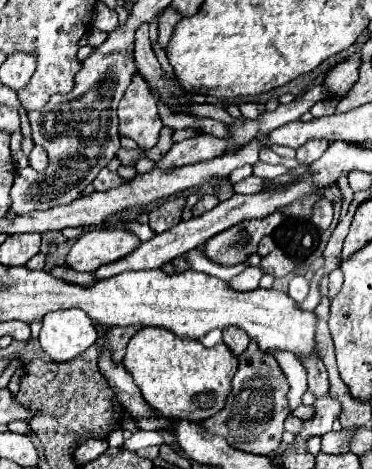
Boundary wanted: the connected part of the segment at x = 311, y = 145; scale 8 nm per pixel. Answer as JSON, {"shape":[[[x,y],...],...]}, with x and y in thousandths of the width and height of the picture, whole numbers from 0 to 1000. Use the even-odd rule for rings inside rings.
{"shape":[[[831,299],[809,316],[798,316],[798,345],[815,354],[831,354],[836,345],[858,341],[858,333],[879,320],[879,299]]]}

